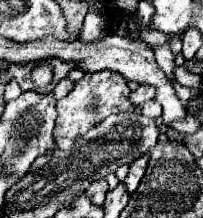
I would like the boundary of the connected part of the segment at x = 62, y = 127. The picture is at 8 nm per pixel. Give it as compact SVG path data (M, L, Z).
M96 71L96 73L86 73L80 81L74 83L74 89L58 101L58 121L54 127L54 139L58 149L70 149L74 145L74 139L84 135L90 127L98 125L112 113L120 111L134 111L134 107L128 101L130 87L122 75L114 71Z

